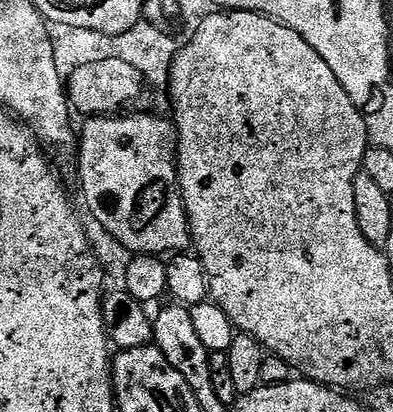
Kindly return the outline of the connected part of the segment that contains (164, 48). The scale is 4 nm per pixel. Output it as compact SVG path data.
M141 20L129 32L121 35L105 35L93 32L92 29L79 29L70 27L69 24L48 25L47 32L50 42L56 45L56 57L69 68L74 68L85 63L95 63L99 58L117 58L135 67L146 81L160 80L163 86L170 83L172 60L179 53L181 46L175 39L163 34L158 25L146 20Z

